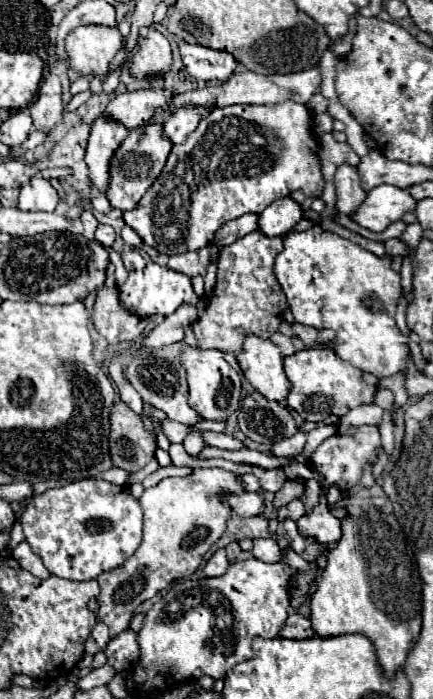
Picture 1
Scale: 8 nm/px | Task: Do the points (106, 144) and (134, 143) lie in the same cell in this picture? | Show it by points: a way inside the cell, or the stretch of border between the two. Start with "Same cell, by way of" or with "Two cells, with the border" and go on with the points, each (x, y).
Two cells, with the border (105, 193), (109, 189), (110, 163), (112, 162), (113, 156), (116, 154), (118, 147), (121, 146), (123, 140), (127, 138), (128, 131)

